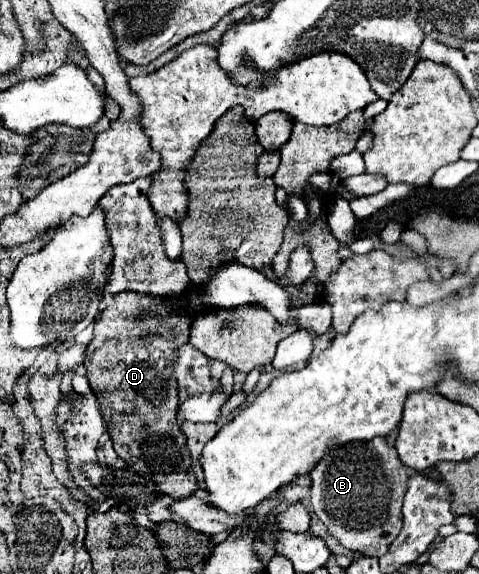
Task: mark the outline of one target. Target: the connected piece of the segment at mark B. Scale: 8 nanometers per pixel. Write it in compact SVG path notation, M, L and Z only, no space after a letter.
M388 439L346 443L320 459L312 469L310 501L314 513L346 549L382 557L402 529L402 501L408 489L408 467L400 463Z

